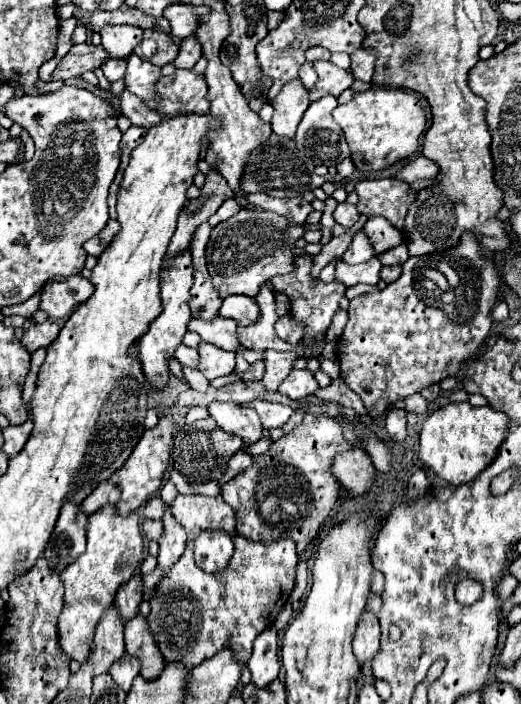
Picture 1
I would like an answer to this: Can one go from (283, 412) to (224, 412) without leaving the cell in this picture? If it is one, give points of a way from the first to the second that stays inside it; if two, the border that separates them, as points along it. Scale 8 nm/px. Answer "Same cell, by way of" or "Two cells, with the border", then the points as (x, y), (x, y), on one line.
Two cells, with the border (247, 405), (258, 414), (263, 429)

